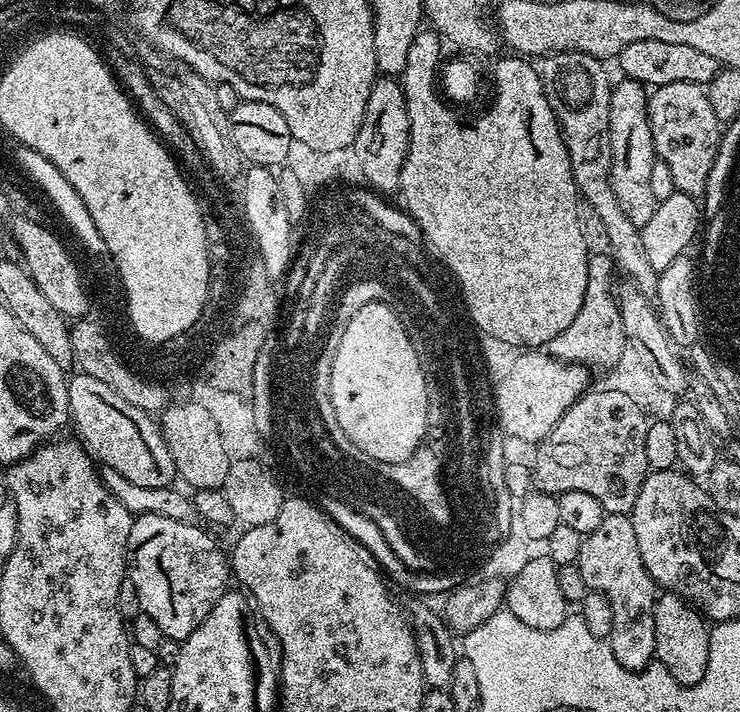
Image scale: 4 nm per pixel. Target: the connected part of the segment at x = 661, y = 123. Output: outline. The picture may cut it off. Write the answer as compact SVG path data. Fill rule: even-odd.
M670 82L655 89L648 97L648 121L656 155L666 162L666 166L670 166L677 192L703 197L708 188L710 170L714 170L714 158L718 154L722 135L722 122L710 106L705 85Z

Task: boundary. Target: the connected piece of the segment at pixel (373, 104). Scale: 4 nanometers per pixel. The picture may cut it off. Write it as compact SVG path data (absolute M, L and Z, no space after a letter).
M378 78L373 82L370 98L366 100L366 114L360 123L356 139L356 152L360 152L362 168L359 175L377 193L399 193L402 166L410 146L410 114L404 97L404 86L396 78Z

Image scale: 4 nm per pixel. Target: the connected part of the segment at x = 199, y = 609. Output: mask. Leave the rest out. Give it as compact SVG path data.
M142 514L135 517L130 526L126 576L134 582L134 590L138 590L140 611L158 622L158 630L162 630L164 636L181 642L204 621L229 587L230 564L225 549L223 552L204 531L201 526L186 526L186 522L162 518L162 514Z

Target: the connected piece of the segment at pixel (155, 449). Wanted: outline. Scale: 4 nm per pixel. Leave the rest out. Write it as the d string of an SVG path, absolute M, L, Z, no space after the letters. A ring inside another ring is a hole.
M85 372L76 374L76 377L73 375L68 382L68 410L74 428L76 424L79 439L103 467L118 470L122 478L130 478L130 482L138 486L169 486L177 479L176 463L157 417L126 402L126 398L122 398L118 390L106 386L106 382L98 382L98 378L90 378L90 374Z

